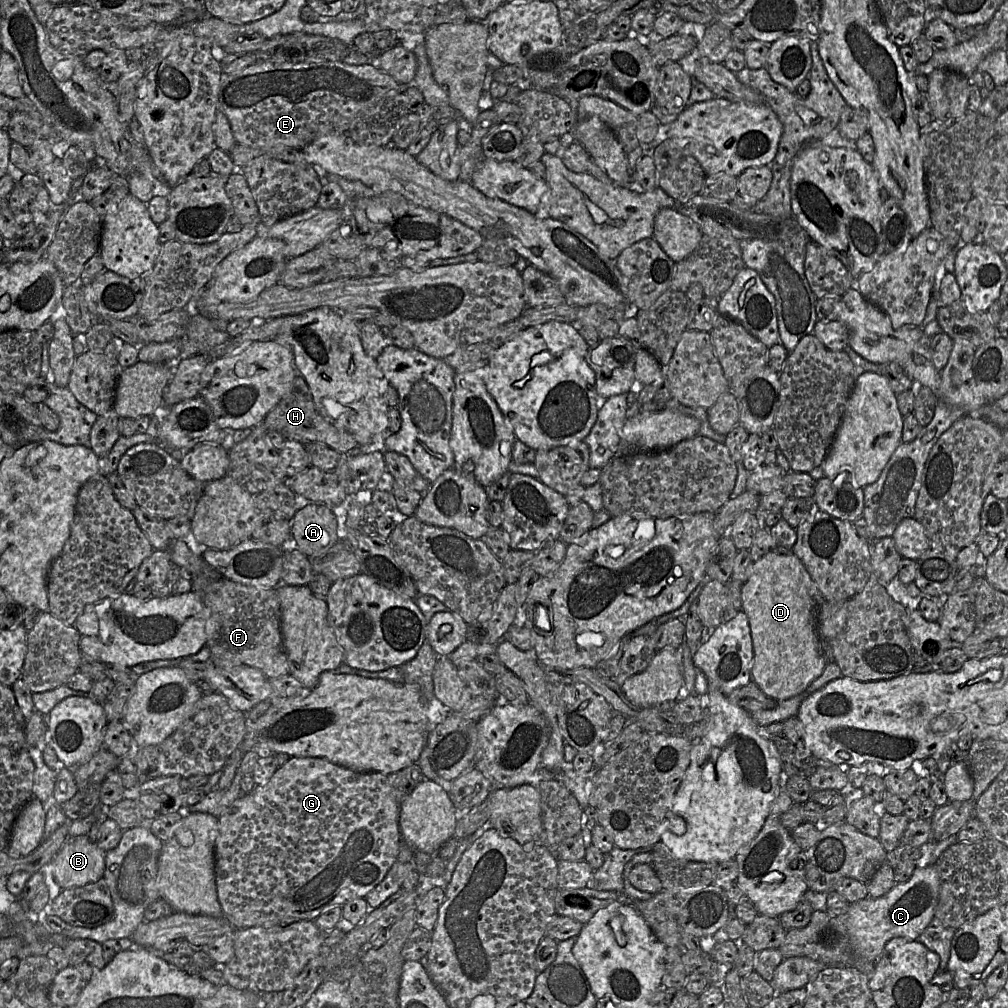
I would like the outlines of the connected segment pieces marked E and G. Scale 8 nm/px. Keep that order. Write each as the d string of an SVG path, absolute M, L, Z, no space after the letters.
M294 32L274 37L264 37L260 34L243 34L236 40L231 41L225 47L225 58L221 62L222 78L218 91L218 110L226 115L237 143L252 148L273 148L276 146L287 146L289 148L301 149L322 135L336 134L350 137L358 144L368 145L391 145L391 139L395 132L398 121L409 113L415 113L425 102L421 91L415 86L415 81L409 83L398 83L393 77L372 65L349 65L345 63L344 57L351 50L356 50L353 45L346 45L338 39L323 35L314 35L304 32Z
M290 757L265 785L256 785L249 794L241 794L220 816L219 835L215 845L215 875L218 900L223 918L236 929L275 927L302 920L315 920L336 905L355 898L364 898L382 881L397 860L402 838L398 823L399 804L387 775L379 772L360 772L310 757Z

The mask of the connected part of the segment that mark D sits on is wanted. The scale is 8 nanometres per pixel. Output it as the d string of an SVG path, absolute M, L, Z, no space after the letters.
M770 551L752 564L750 575L742 585L741 594L742 610L748 617L753 642L754 660L752 682L755 683L766 696L775 701L784 701L803 693L814 680L821 676L827 665L827 645L824 644L819 635L817 621L817 609L819 604L826 600L821 597L817 586L811 579L805 566L791 551Z

